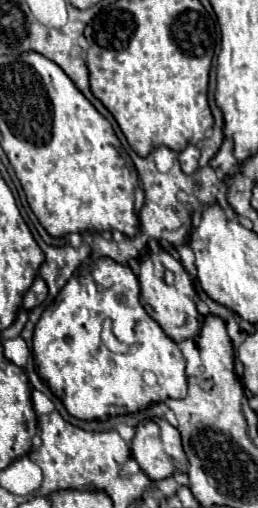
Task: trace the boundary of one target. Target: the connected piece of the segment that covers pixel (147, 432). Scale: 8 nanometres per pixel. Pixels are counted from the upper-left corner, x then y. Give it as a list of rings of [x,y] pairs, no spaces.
[[[166,419],[144,421],[136,427],[132,457],[152,481],[188,471],[188,457],[184,455],[180,433]]]

